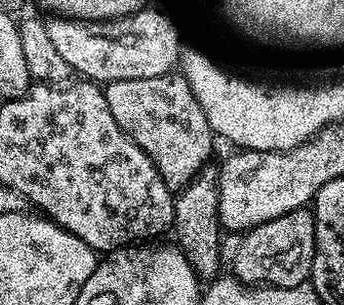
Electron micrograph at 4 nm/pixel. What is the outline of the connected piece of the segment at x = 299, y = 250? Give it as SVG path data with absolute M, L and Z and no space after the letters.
M314 215L282 216L272 223L251 229L240 240L243 241L235 252L233 269L233 275L240 283L268 288L302 288L310 281L315 253Z

